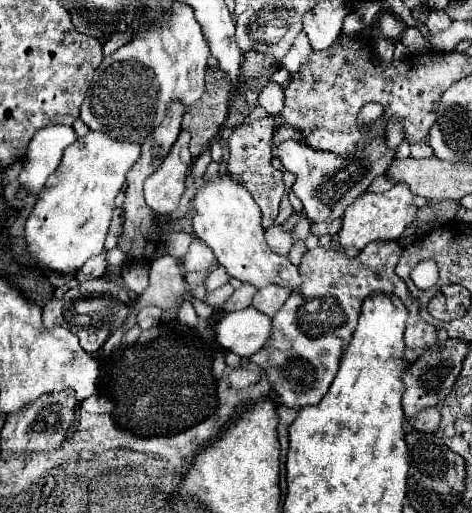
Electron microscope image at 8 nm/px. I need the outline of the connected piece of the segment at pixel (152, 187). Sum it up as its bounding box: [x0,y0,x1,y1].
[145,132,193,216]

